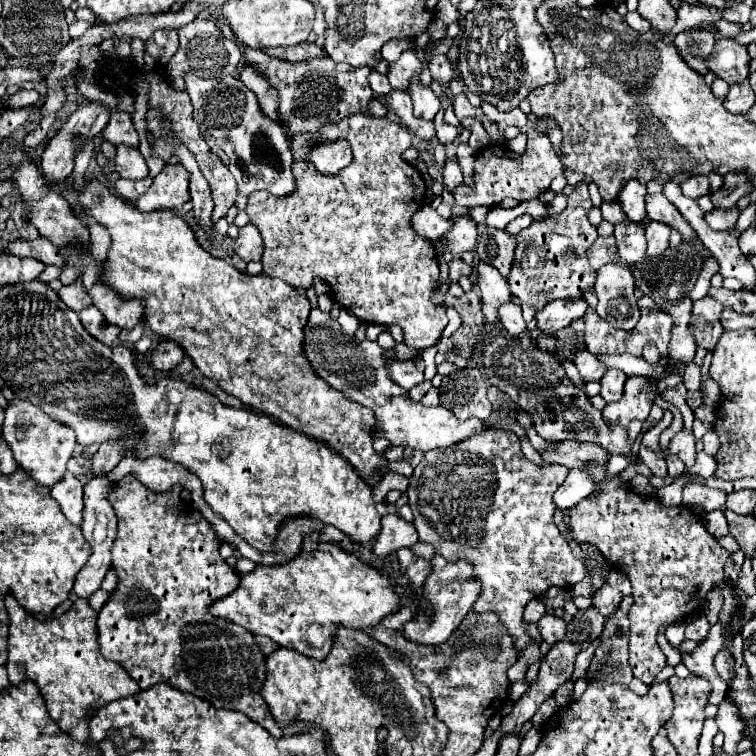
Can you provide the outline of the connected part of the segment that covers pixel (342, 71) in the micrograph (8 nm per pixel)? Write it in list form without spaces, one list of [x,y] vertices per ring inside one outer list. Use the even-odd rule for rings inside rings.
[[[246,49],[244,61],[252,63],[262,75],[268,77],[272,87],[278,89],[280,93],[280,119],[288,127],[288,133],[300,133],[300,131],[310,131],[318,133],[322,125],[326,123],[338,123],[342,117],[350,113],[366,113],[366,105],[372,99],[372,89],[368,85],[368,75],[370,67],[352,67],[348,63],[336,63],[328,55],[318,57],[318,59],[308,59],[302,63],[288,63],[284,59],[274,59],[266,55],[264,51],[256,49]],[[324,77],[332,85],[334,93],[324,93]]]

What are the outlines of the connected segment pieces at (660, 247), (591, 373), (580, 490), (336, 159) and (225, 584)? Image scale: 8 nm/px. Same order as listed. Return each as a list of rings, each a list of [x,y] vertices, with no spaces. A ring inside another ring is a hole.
[[[652,221],[646,227],[646,239],[648,239],[648,257],[656,257],[668,249],[670,229],[664,223]]]
[[[576,349],[574,365],[578,367],[584,381],[598,381],[606,372],[606,367],[588,349]]]
[[[570,469],[566,481],[554,493],[554,503],[560,509],[574,507],[594,491],[594,479],[584,469]]]
[[[348,141],[312,145],[308,159],[318,171],[324,171],[326,175],[338,175],[344,167],[348,167],[348,163],[352,163],[352,147]]]
[[[130,475],[118,481],[116,489],[110,493],[110,503],[114,505],[118,517],[118,535],[110,549],[112,569],[118,575],[118,583],[98,613],[100,653],[110,661],[120,663],[142,689],[168,681],[172,687],[198,695],[214,707],[242,711],[252,721],[266,727],[274,737],[282,737],[284,729],[272,719],[268,703],[264,703],[260,693],[246,687],[246,665],[250,665],[250,661],[264,661],[252,633],[240,625],[216,617],[214,621],[198,623],[182,621],[184,611],[208,611],[208,605],[214,599],[232,593],[240,583],[240,575],[220,557],[220,541],[214,537],[210,523],[192,505],[184,505],[180,491],[180,487],[174,487],[166,493],[154,493]]]

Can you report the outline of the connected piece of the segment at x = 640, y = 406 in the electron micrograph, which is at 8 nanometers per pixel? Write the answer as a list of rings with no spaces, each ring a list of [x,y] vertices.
[[[628,377],[622,399],[602,409],[604,423],[608,423],[608,427],[628,427],[634,419],[646,421],[656,395],[654,391],[640,391],[644,387],[650,387],[648,377]]]

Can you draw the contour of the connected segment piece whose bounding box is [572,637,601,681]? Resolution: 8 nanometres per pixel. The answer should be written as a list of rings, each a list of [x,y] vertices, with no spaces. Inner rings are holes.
[[[598,637],[597,639],[593,640],[589,647],[586,650],[582,650],[576,657],[575,661],[575,666],[574,666],[574,671],[572,674],[572,679],[574,681],[577,681],[580,679],[584,674],[587,672],[590,663],[591,663],[591,658],[594,655],[594,652],[598,645],[601,642],[601,638]]]

